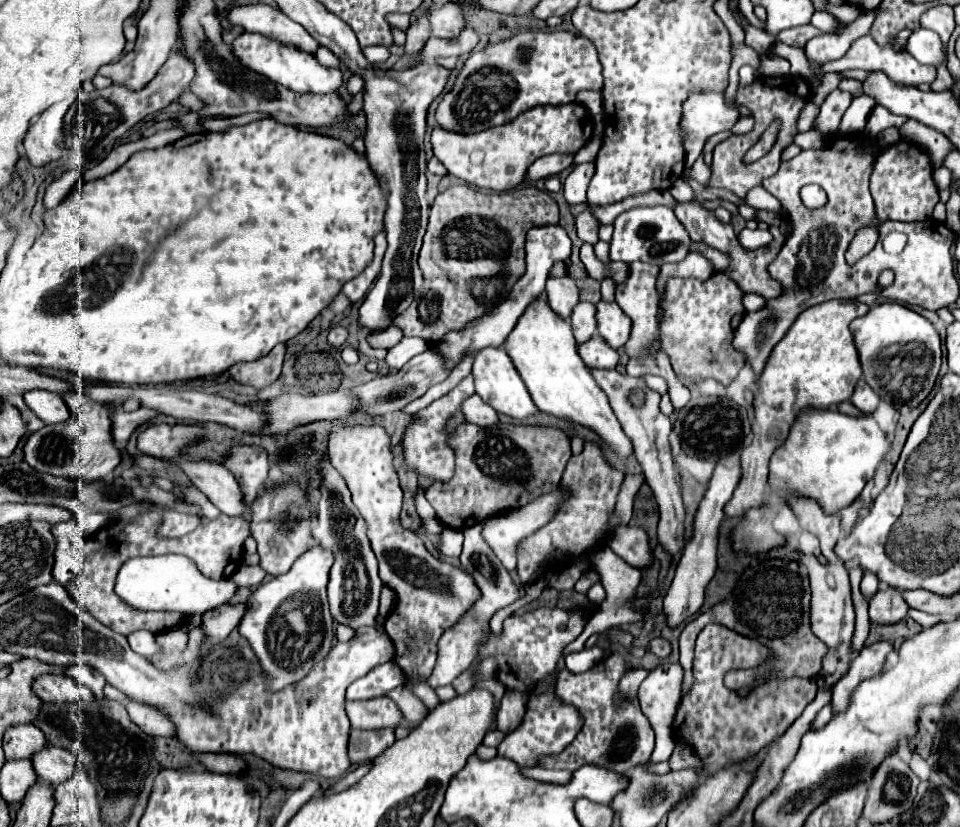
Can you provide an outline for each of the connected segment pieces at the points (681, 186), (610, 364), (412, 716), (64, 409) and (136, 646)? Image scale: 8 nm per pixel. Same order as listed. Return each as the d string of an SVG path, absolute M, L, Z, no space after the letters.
M681 178L674 182L669 191L678 202L688 202L696 199L693 189Z
M594 335L590 341L582 343L578 353L590 369L614 369L618 363L616 349L610 349L610 345L606 345L600 335Z
M396 687L394 691L390 691L390 699L396 701L396 705L402 709L404 719L416 727L420 721L424 721L424 717L430 713L428 707L406 687Z
M32 389L24 393L24 401L44 423L64 423L70 415L66 401L52 391Z
M134 631L130 635L130 647L142 657L150 657L150 655L160 653L160 649L156 645L156 635L150 631Z

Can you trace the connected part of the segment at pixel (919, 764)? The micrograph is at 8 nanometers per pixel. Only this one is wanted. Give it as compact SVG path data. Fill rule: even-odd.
M912 753L910 769L912 769L920 779L928 779L928 777L930 777L930 765L928 765L918 753Z

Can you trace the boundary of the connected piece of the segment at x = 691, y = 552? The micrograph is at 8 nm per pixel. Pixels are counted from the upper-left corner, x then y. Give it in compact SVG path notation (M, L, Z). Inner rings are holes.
M718 465L708 491L700 503L700 509L696 513L694 519L694 537L692 541L686 543L686 549L678 561L678 569L676 569L676 577L664 597L664 615L668 621L670 629L676 629L682 621L686 621L688 617L692 617L696 611L700 611L700 607L704 605L704 589L710 583L710 579L716 573L716 543L718 543L718 525L724 517L724 505L730 501L736 485L740 481L740 469L728 469Z

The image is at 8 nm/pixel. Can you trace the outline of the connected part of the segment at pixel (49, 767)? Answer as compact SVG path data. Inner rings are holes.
M50 743L46 745L46 749L42 749L42 753L36 753L30 761L34 765L36 775L54 787L70 779L76 771L74 755L68 749L62 749Z

